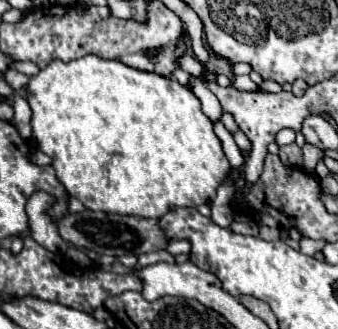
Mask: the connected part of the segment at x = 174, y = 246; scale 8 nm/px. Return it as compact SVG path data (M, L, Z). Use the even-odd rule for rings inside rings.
M187 240L170 241L166 247L166 251L172 255L188 254L191 249L191 244Z

